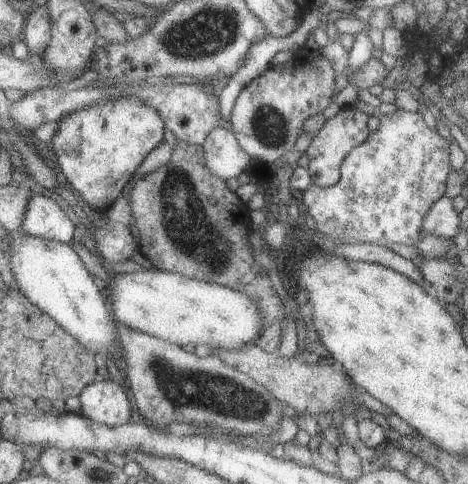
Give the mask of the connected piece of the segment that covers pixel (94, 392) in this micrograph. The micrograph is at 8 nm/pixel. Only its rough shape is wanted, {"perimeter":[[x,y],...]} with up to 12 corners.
{"perimeter":[[111,379],[88,386],[82,414],[107,426],[132,420],[126,388]]}

